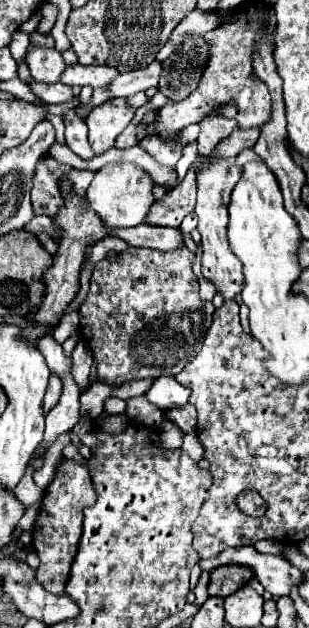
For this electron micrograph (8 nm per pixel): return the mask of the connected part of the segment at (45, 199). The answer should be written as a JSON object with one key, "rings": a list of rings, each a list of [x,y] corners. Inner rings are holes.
{"rings":[[[41,156],[33,174],[33,188],[31,188],[33,212],[55,218],[55,214],[63,208],[61,180],[67,178],[71,182],[71,192],[85,198],[85,190],[89,188],[93,176],[95,174],[89,170],[85,172],[75,170],[73,166],[63,166],[53,158]]]}

